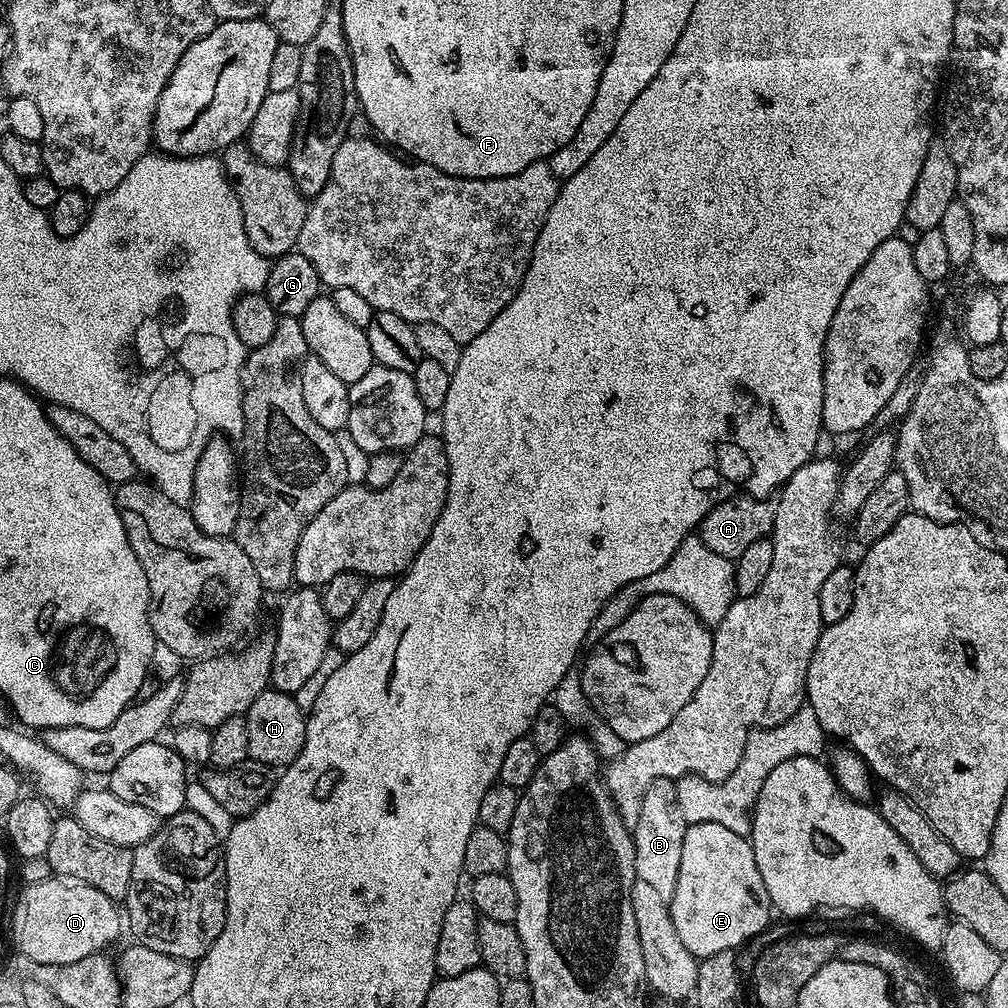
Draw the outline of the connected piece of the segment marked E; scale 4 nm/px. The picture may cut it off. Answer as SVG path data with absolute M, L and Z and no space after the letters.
M718 822L690 824L686 838L682 838L678 886L668 901L668 909L674 930L678 930L678 938L682 938L686 950L698 958L739 949L739 944L754 939L767 926L768 919L774 916L774 909L766 894L766 882L762 882L762 874L758 874L758 862L754 862L751 839L734 834L734 830L726 830L726 826L718 826Z

